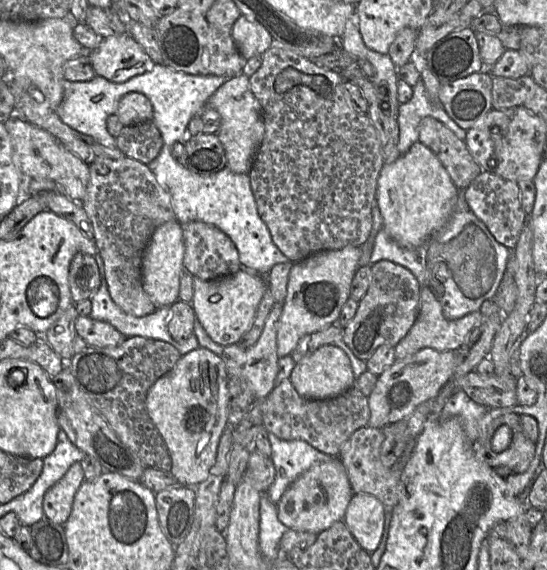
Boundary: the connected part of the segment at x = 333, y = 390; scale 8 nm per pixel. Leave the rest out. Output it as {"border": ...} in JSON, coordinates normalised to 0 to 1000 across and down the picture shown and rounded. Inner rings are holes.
{"border":[[[590,605],[541,637],[530,656],[530,668],[550,696],[567,702],[594,702],[620,695],[647,679],[651,663],[631,618],[612,605]]]}

